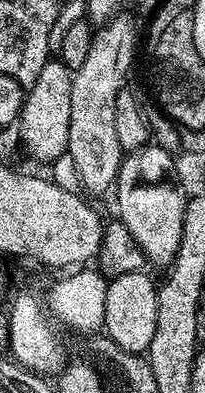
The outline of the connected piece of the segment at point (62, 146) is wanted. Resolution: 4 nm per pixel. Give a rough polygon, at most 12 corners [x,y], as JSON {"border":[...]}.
{"border":[[51,61],[21,107],[21,143],[45,165],[66,154],[69,68]]}

